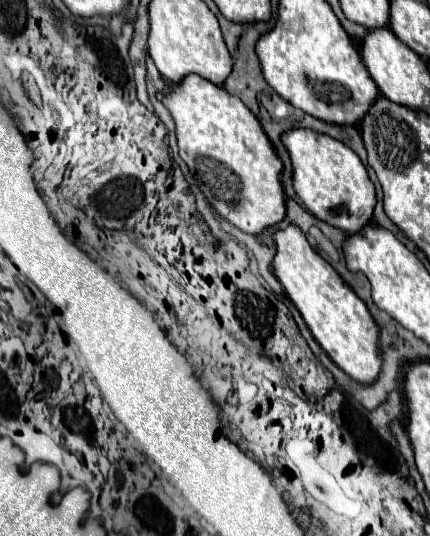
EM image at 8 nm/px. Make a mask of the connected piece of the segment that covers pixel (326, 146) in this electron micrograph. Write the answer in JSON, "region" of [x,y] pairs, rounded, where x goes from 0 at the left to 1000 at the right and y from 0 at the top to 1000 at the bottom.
{"region":[[[674,243],[656,254],[656,265],[679,295],[684,354],[721,399],[805,437],[833,433],[865,410],[865,392],[874,381],[870,343],[823,280],[758,250],[726,243]]]}

